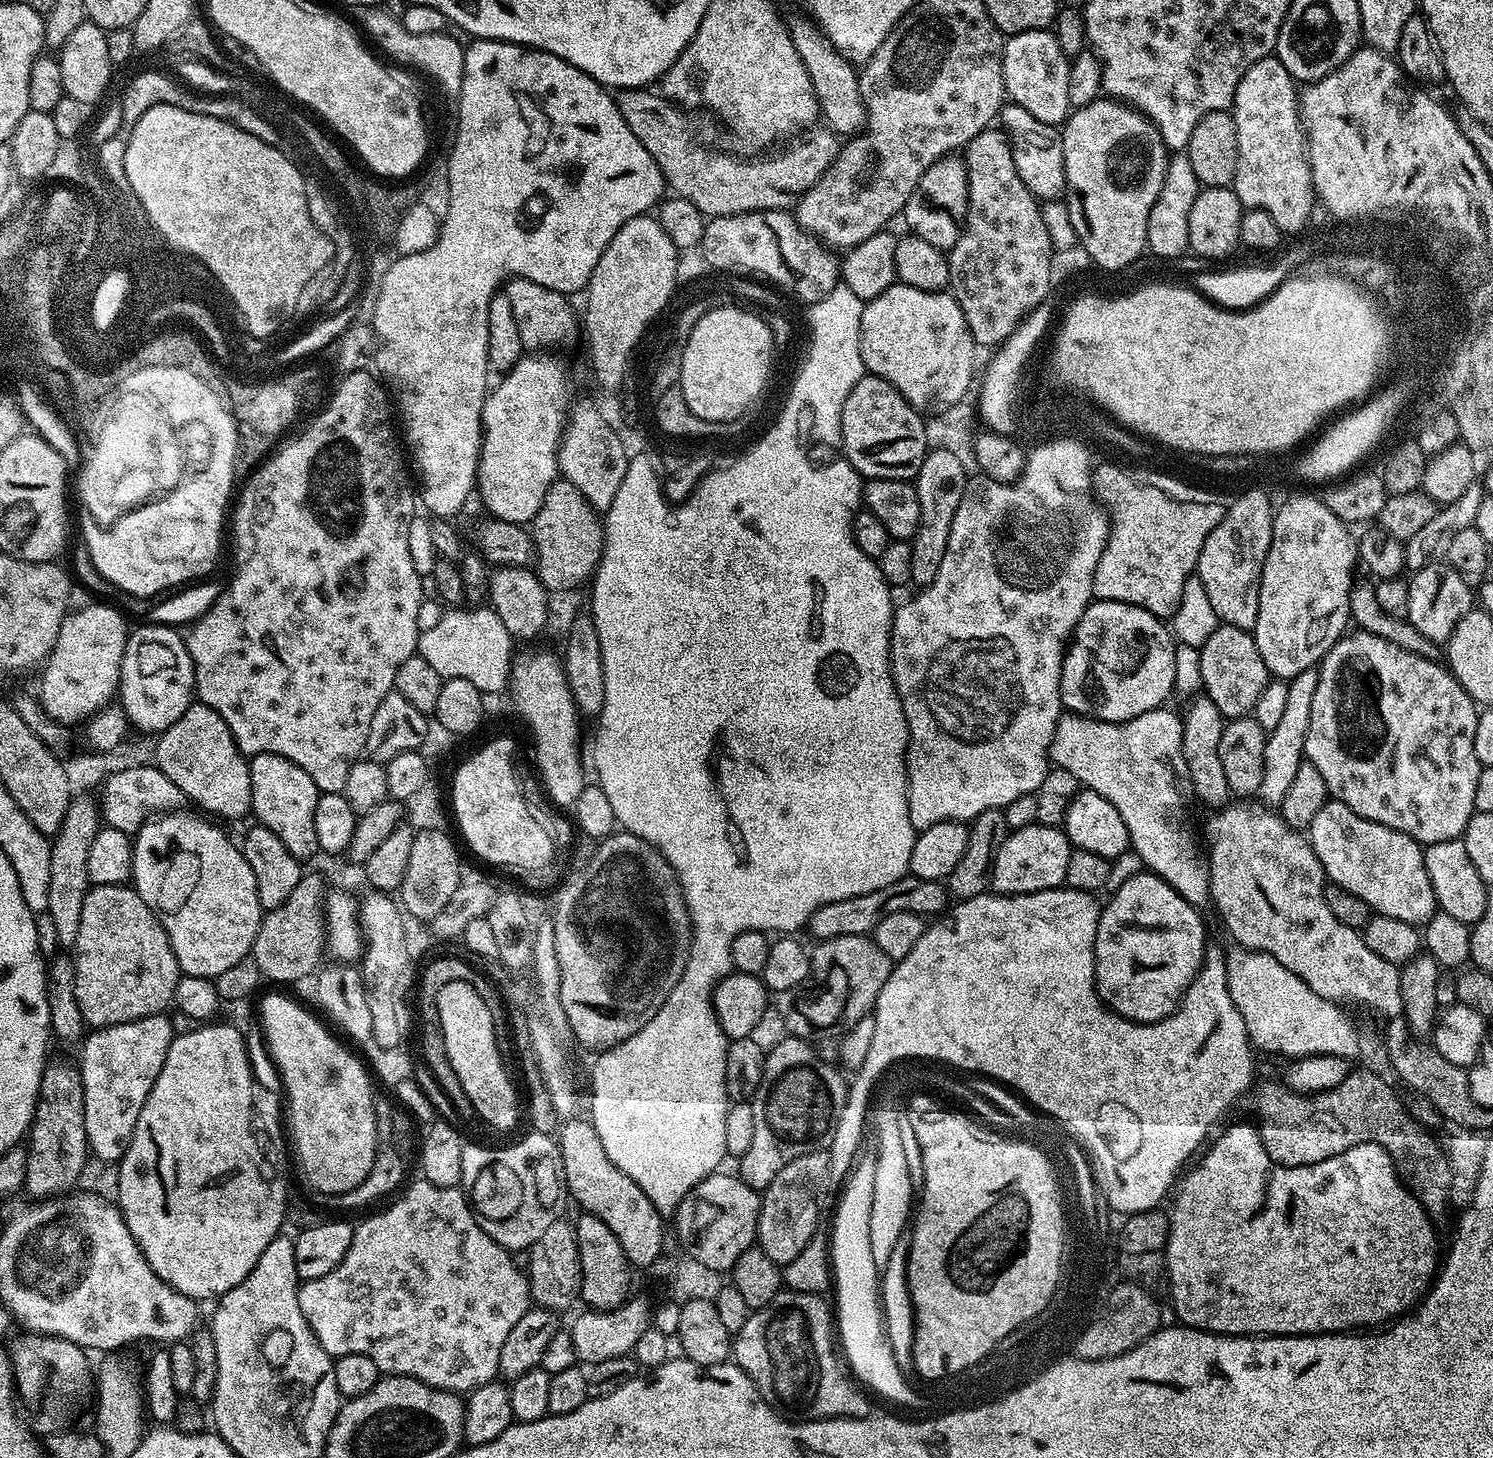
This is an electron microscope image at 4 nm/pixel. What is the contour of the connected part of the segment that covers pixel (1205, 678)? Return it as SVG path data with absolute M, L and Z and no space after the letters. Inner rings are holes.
M1220 624L1199 649L1203 695L1208 696L1226 718L1247 717L1258 702L1258 694L1262 694L1270 679L1266 662L1262 662L1262 654L1258 654L1255 635L1229 624Z

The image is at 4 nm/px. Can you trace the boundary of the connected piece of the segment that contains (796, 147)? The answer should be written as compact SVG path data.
M626 88L617 91L615 97L622 118L626 118L626 124L638 137L638 142L642 142L642 146L646 146L646 150L650 150L654 162L658 162L664 175L665 185L677 197L692 202L706 218L733 216L743 212L791 209L805 192L811 190L827 174L828 167L835 162L836 155L842 147L841 141L831 128L813 126L793 135L787 143L780 146L785 146L785 148L777 147L767 154L757 155L760 156L757 160L743 160L740 156L719 152L718 149L708 145L716 140L717 125L711 119L703 120L700 117L703 115L693 114L691 111L681 108L680 105L673 104L671 100L665 100L659 91L648 88Z

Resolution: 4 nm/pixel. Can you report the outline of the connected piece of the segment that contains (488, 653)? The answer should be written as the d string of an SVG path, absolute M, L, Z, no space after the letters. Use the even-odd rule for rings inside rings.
M460 606L449 607L429 628L427 625L416 643L418 655L426 658L427 664L438 670L445 680L466 678L485 694L500 692L503 688L505 691L514 663L514 637L491 606L474 606L466 610L470 612L464 610Z

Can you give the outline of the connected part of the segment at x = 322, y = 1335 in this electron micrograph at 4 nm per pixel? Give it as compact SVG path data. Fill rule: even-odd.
M423 1178L417 1180L417 1184L409 1183L403 1189L404 1197L401 1200L393 1199L391 1201L393 1204L385 1212L380 1212L377 1216L362 1221L360 1225L358 1223L355 1225L350 1250L346 1250L346 1258L342 1258L342 1262L338 1262L338 1266L334 1266L330 1274L322 1274L322 1278L303 1281L298 1294L298 1306L302 1306L302 1318L306 1318L322 1350L326 1350L329 1356L335 1358L346 1354L366 1354L366 1358L373 1360L374 1366L378 1366L382 1374L418 1378L435 1388L467 1394L473 1388L497 1379L502 1346L506 1343L510 1330L514 1330L518 1318L522 1318L522 1314L526 1314L530 1307L529 1277L522 1271L521 1265L519 1268L512 1261L513 1253L498 1242L494 1242L494 1238L490 1238L490 1234L482 1230L482 1226L476 1221L476 1215L472 1213L472 1205L469 1204L467 1195L459 1187L443 1188L434 1186Z

